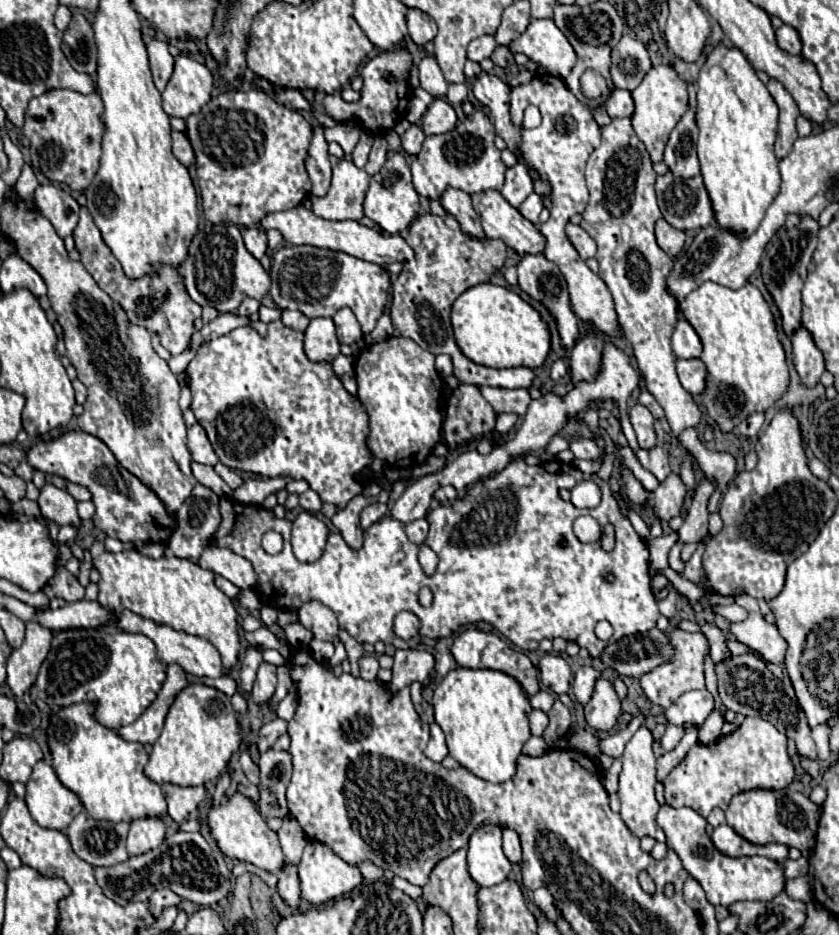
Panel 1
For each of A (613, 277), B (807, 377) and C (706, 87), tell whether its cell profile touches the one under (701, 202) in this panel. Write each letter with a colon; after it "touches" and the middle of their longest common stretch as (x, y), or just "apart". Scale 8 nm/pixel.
A: touches (656, 197)
B: apart
C: touches (707, 198)

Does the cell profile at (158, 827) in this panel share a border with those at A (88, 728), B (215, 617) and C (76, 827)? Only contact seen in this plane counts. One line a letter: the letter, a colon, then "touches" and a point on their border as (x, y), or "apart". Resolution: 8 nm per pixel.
A: touches (149, 816)
B: apart
C: touches (126, 840)

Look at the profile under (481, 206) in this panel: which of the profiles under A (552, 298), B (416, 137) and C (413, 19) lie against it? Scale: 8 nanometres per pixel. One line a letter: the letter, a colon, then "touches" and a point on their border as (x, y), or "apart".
A: touches (532, 253)
B: apart
C: apart

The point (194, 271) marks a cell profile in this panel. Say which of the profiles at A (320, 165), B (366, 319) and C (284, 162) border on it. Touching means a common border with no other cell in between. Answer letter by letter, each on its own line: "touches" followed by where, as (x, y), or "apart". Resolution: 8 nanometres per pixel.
A: apart
B: touches (270, 283)
C: touches (223, 223)

